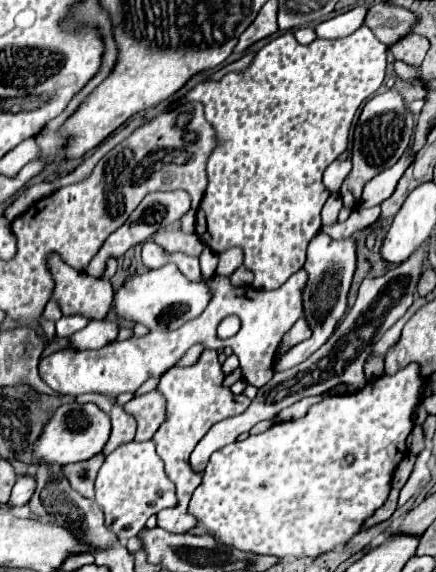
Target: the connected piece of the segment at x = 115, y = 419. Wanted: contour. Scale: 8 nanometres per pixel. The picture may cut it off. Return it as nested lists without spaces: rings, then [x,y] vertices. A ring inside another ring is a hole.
[[[84,394],[78,396],[76,401],[79,404],[92,402],[93,404],[97,404],[103,412],[109,414],[111,424],[113,424],[113,430],[111,430],[111,438],[109,438],[109,442],[105,446],[105,454],[113,452],[117,446],[121,446],[125,442],[131,442],[135,438],[135,428],[137,428],[135,418],[131,414],[127,414],[123,410],[123,406],[117,404],[115,398],[99,396],[99,394]]]

